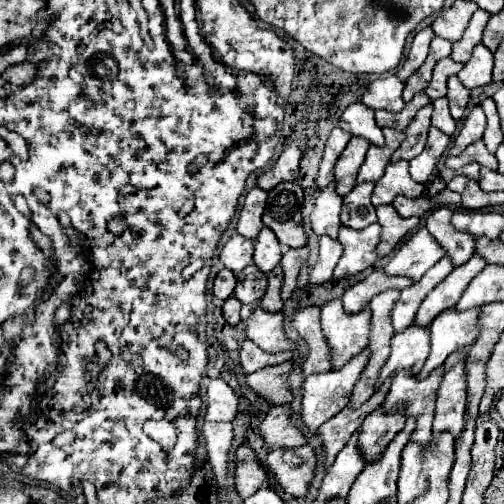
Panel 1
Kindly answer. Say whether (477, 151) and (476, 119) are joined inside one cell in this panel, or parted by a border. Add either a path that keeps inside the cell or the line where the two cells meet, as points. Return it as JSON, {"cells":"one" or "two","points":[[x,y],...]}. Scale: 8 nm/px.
{"cells":"two","points":[[448,155],[460,155],[470,143],[482,140]]}

